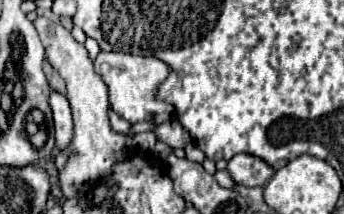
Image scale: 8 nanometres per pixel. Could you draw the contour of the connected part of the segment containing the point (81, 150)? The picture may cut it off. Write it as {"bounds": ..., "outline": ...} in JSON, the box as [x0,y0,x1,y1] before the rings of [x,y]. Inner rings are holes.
{"bounds":[34,16,132,198],"outline":[[[38,16],[34,26],[40,34],[40,40],[46,50],[46,60],[52,68],[64,78],[68,88],[68,102],[74,116],[74,138],[72,138],[72,154],[66,166],[60,170],[60,190],[64,198],[76,198],[88,192],[100,178],[108,176],[112,164],[116,160],[124,160],[124,156],[132,154],[132,140],[128,136],[120,136],[110,128],[108,122],[108,88],[102,78],[94,72],[92,60],[82,44],[78,44],[72,34],[58,22]]]}

